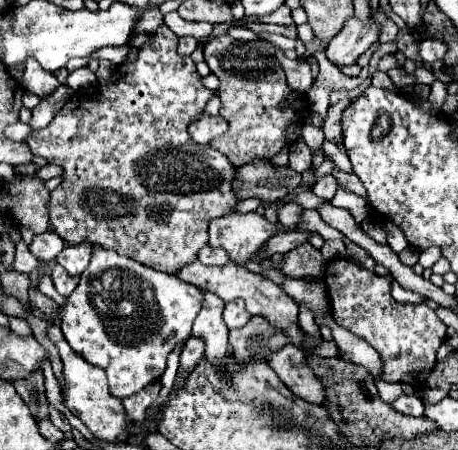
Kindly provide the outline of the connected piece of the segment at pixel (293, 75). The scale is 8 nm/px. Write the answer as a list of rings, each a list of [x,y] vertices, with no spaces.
[[[275,47],[275,57],[279,59],[279,63],[281,63],[281,67],[283,67],[285,75],[287,75],[289,85],[291,85],[295,91],[305,93],[314,81],[309,63],[307,63],[307,61],[301,63],[301,61],[291,61],[291,59],[287,59],[279,47]]]

